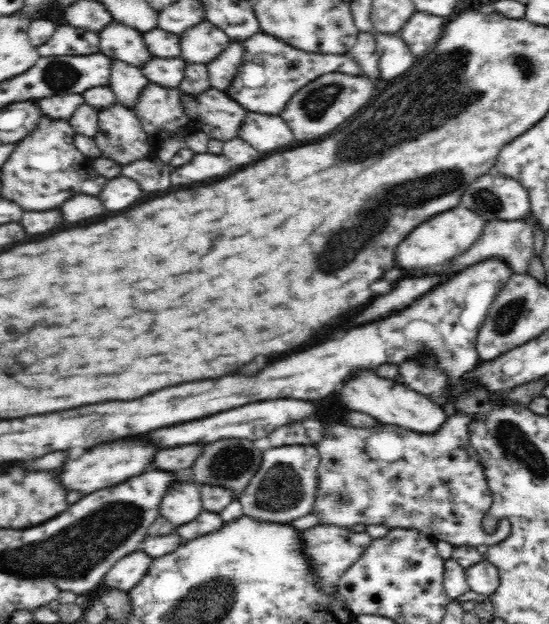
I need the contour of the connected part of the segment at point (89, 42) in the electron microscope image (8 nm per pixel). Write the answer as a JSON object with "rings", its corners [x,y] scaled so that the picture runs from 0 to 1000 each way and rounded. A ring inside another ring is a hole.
{"rings":[[[107,37],[106,46],[95,53],[80,72],[71,74],[67,82],[75,91],[106,91],[106,88],[166,88],[179,85],[180,56],[171,50],[135,46],[122,37]]]}

